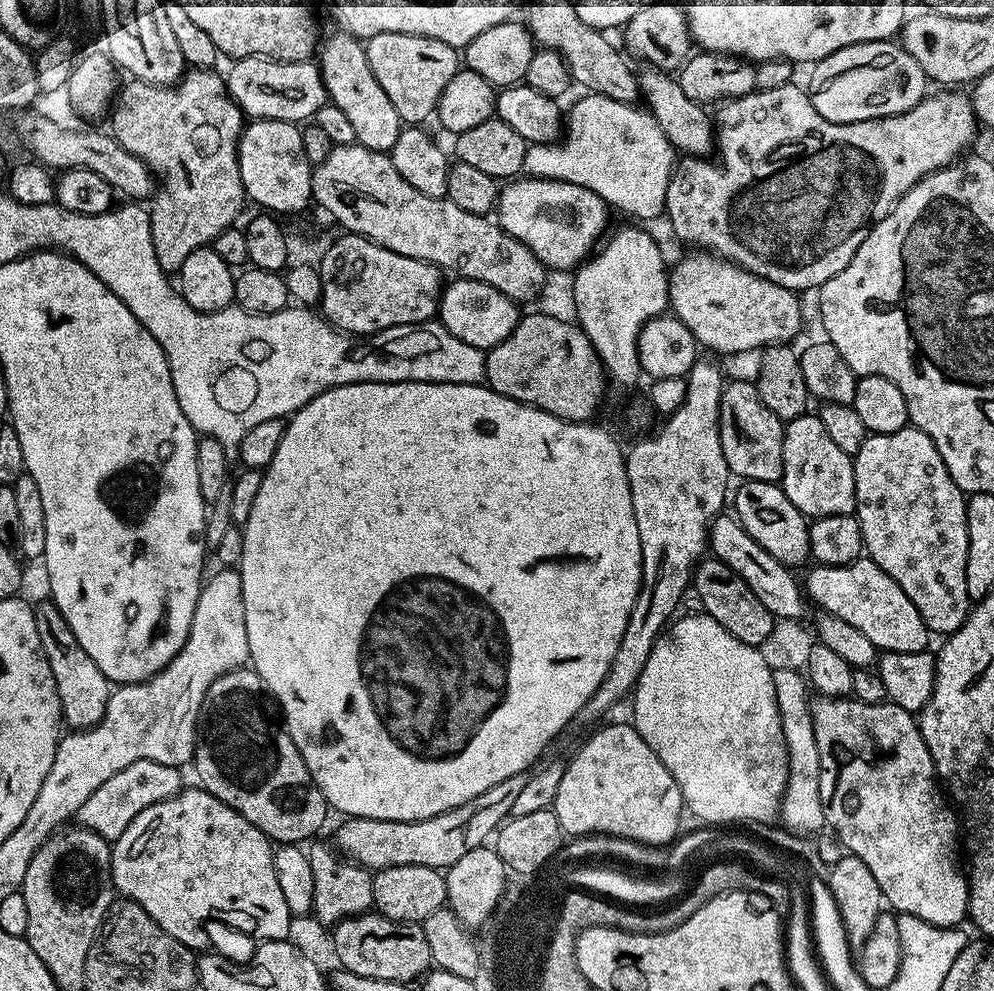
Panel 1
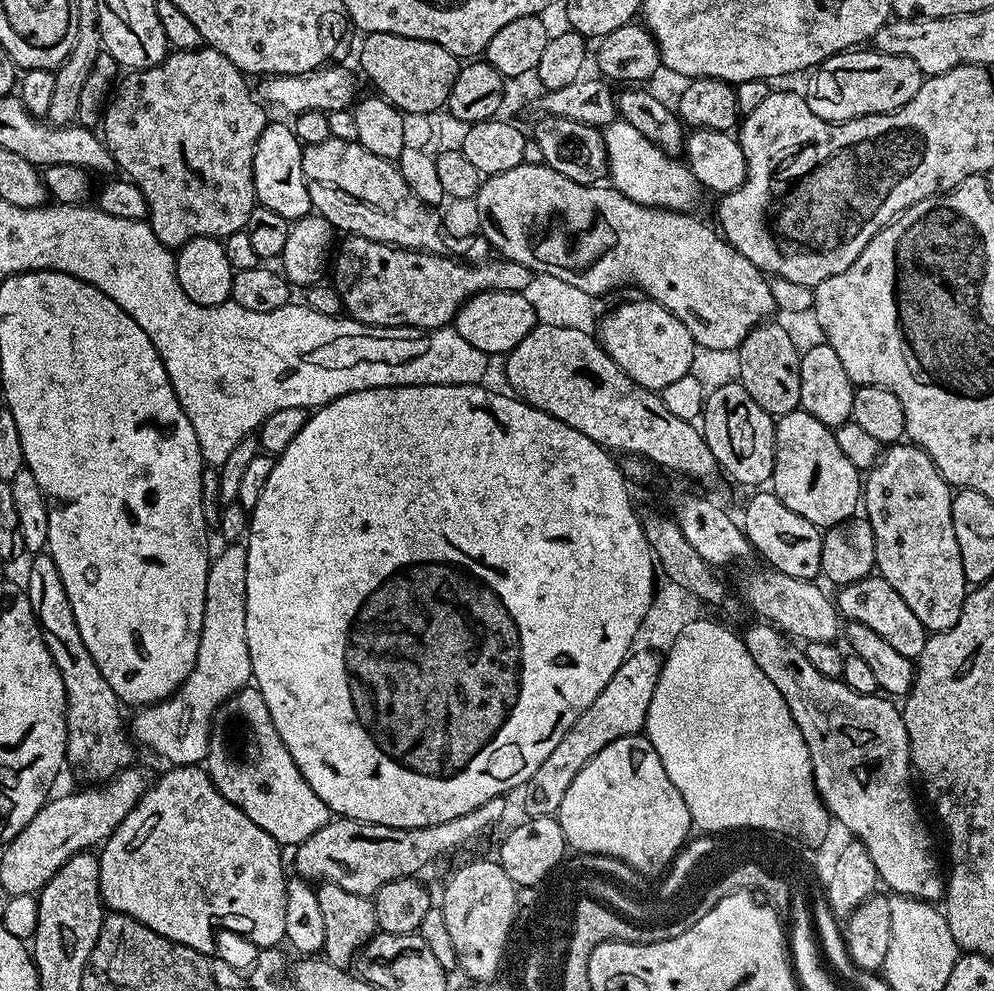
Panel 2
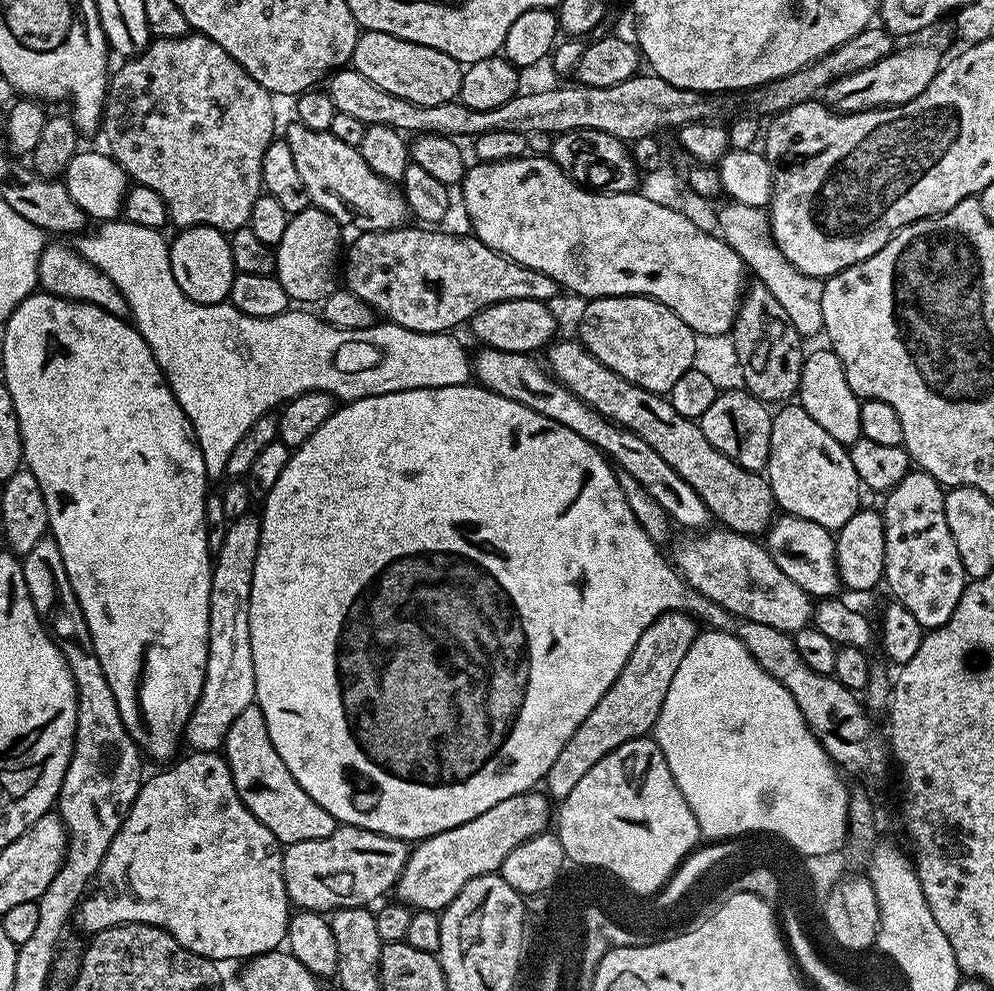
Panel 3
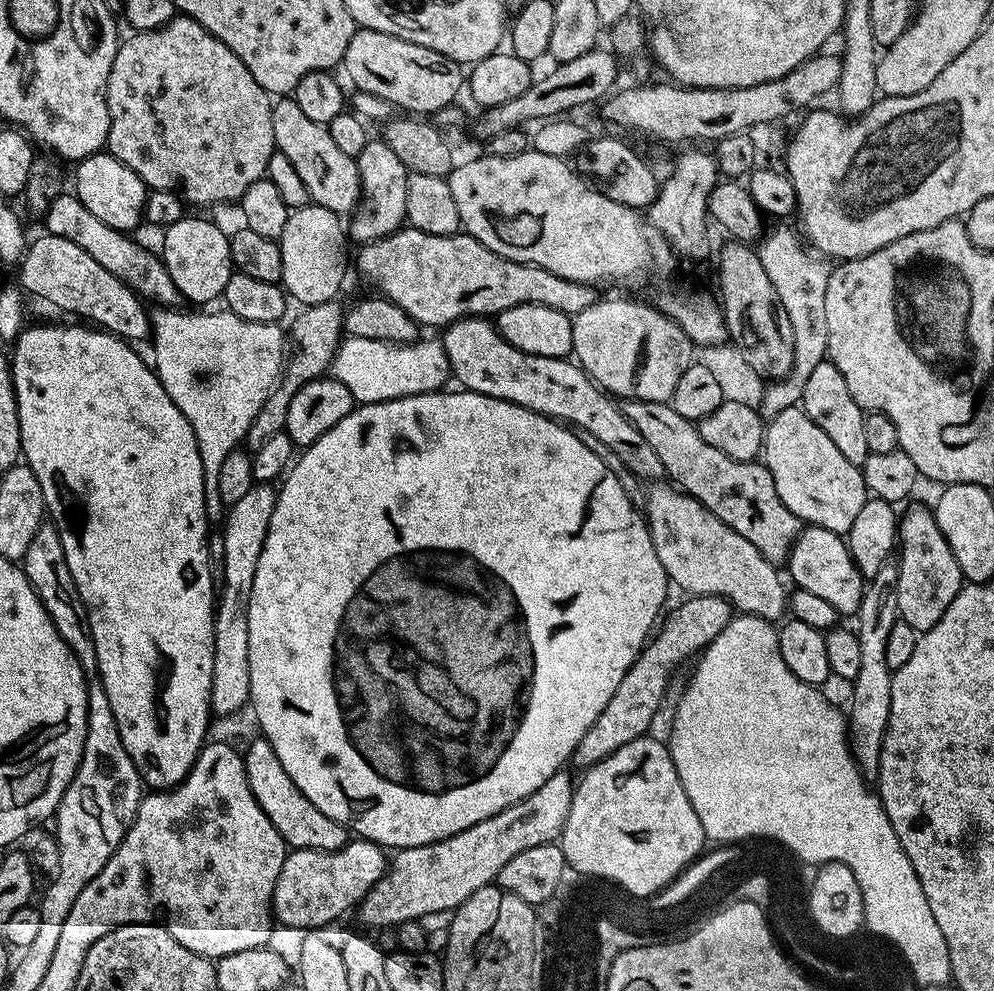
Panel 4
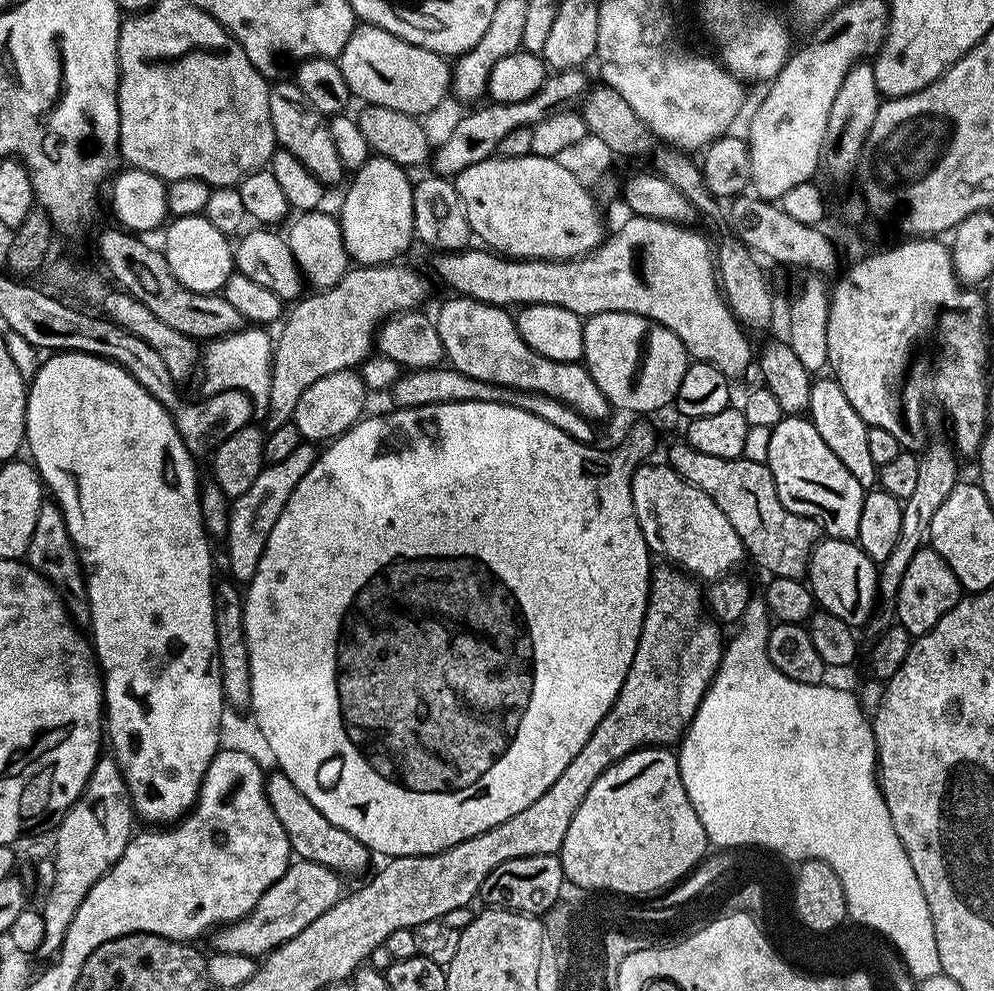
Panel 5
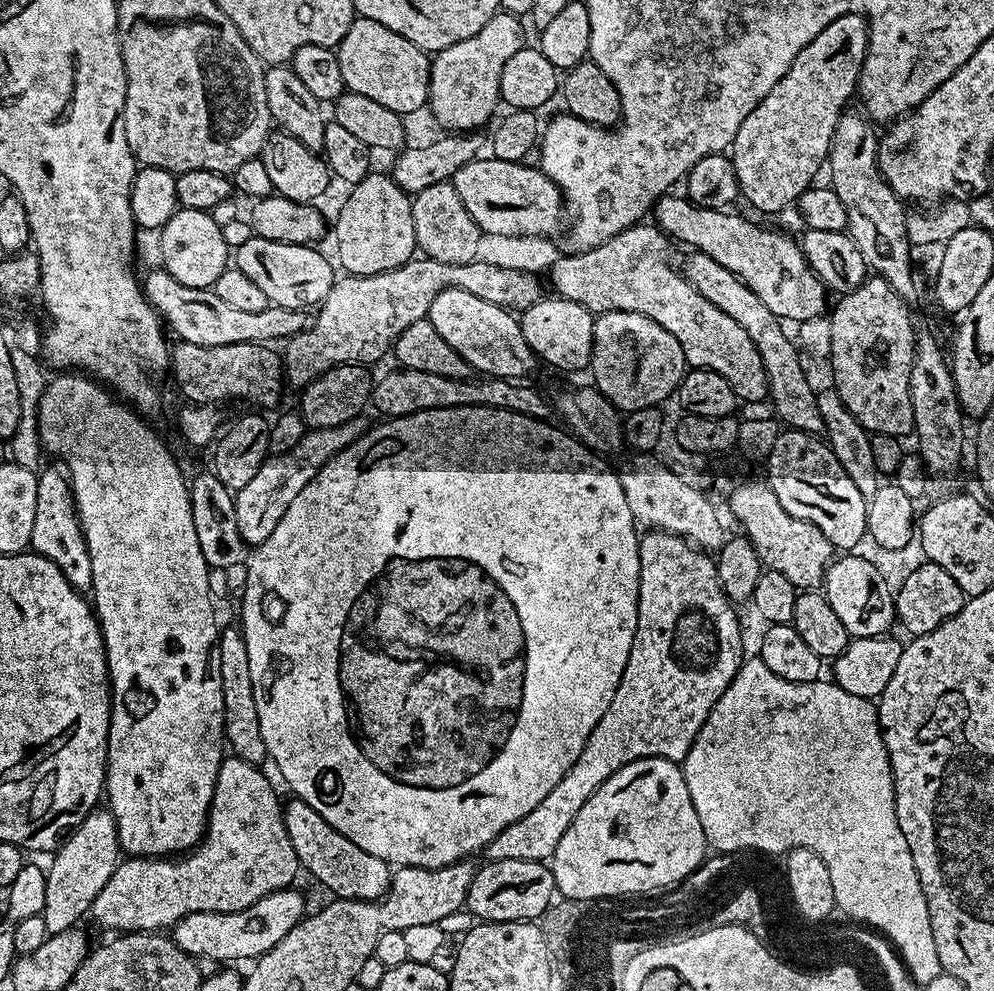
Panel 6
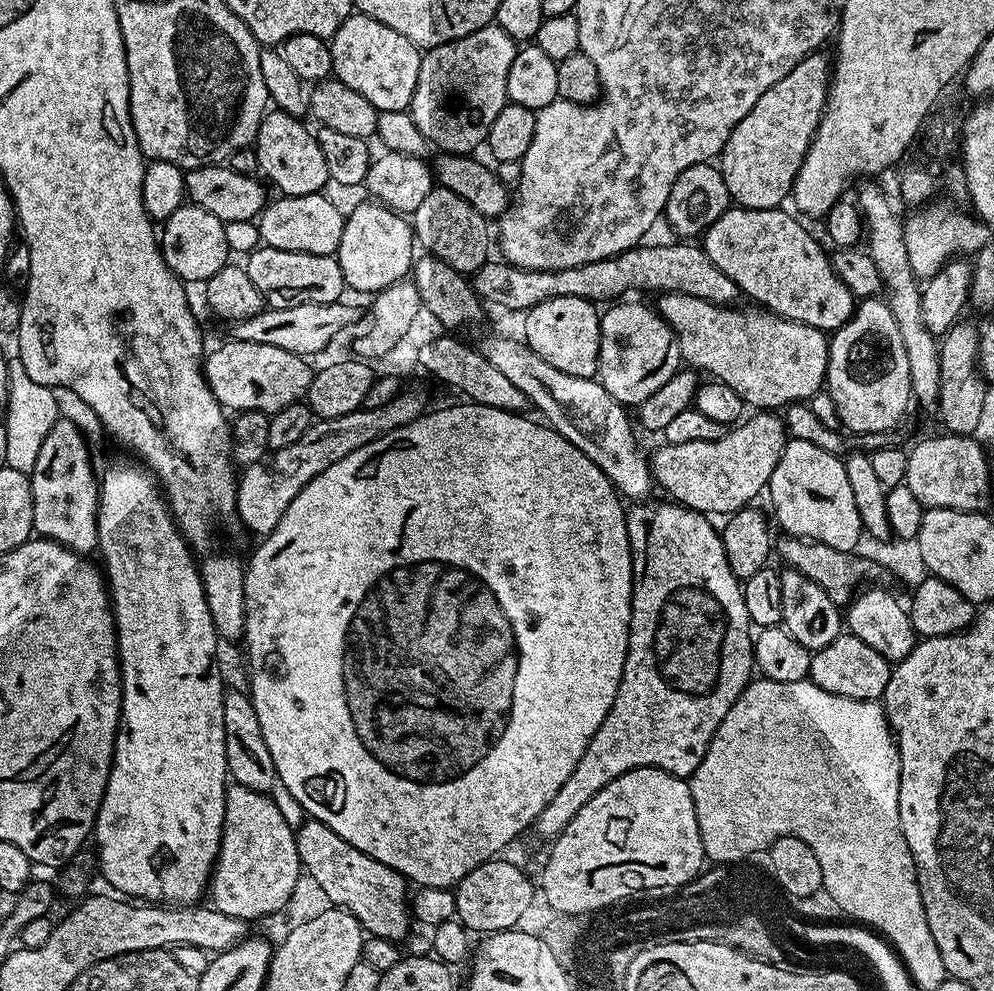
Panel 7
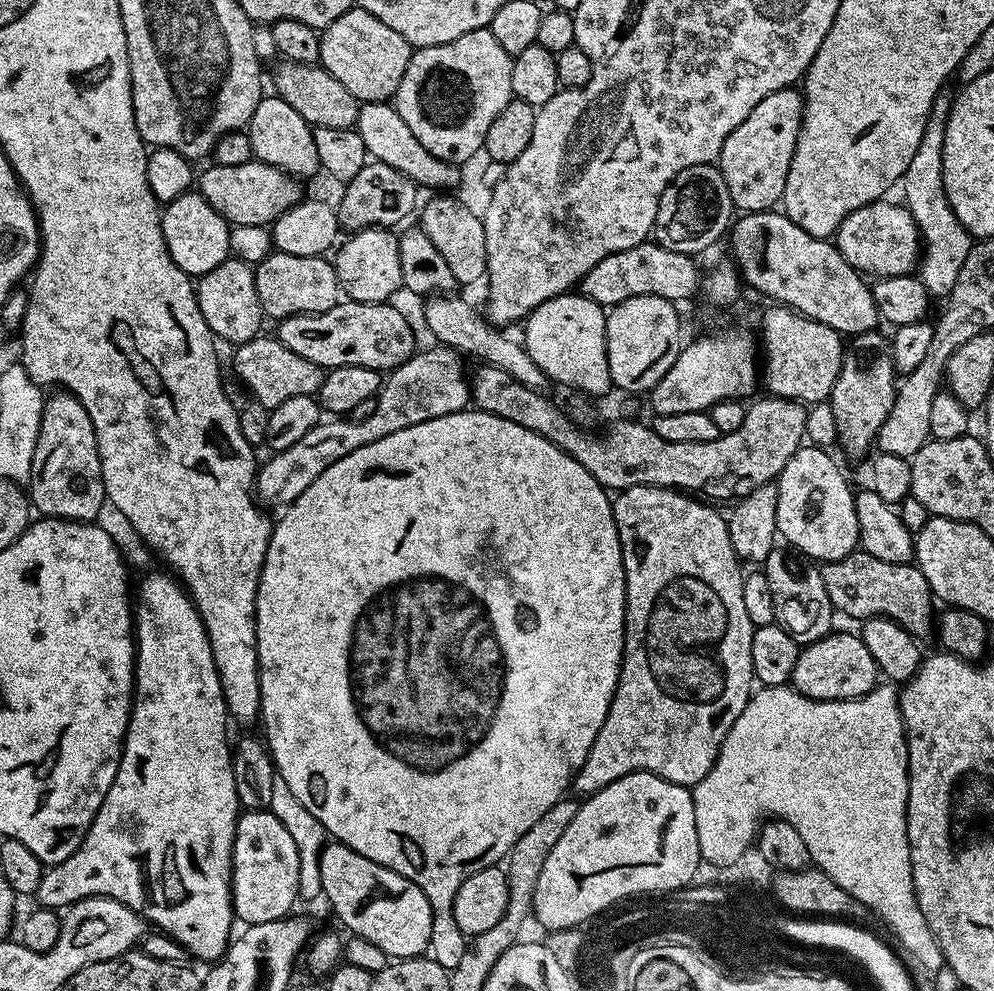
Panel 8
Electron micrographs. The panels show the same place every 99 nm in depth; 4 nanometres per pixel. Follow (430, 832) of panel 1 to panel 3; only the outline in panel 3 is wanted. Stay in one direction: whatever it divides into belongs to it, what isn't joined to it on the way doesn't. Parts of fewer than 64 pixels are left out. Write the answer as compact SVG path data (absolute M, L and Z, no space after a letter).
M340 824L330 838L314 838L283 849L284 881L288 903L293 909L331 914L339 908L372 906L379 896L393 891L408 861L410 848L398 838Z

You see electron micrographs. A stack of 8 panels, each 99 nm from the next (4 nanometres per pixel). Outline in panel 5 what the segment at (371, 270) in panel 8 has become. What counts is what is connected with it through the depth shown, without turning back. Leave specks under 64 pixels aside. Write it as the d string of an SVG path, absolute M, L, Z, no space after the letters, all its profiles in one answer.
M369 156L362 167L355 169L347 181L344 201L340 204L338 219L341 226L342 242L348 252L349 261L357 265L391 264L401 259L400 255L414 244L414 183L409 169L385 156Z

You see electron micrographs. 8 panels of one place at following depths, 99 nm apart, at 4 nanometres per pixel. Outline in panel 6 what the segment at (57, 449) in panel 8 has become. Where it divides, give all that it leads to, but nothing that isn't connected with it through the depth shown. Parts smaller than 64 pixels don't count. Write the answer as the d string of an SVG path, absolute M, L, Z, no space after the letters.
M45 467L38 475L38 507L34 513L34 530L30 534L32 539L31 551L39 556L50 558L58 570L81 594L92 591L92 567L88 544L84 540L84 531L76 513L76 499L72 493L72 483L59 467Z

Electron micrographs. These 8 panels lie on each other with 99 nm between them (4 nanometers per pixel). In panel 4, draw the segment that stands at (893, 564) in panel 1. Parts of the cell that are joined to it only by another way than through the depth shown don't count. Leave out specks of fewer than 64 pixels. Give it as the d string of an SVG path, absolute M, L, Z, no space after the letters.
M916 504L898 520L898 610L900 620L909 624L918 634L930 630L946 606L954 602L965 583L962 570L958 570L958 561L950 550L942 530L938 530L935 511L931 507L923 508Z

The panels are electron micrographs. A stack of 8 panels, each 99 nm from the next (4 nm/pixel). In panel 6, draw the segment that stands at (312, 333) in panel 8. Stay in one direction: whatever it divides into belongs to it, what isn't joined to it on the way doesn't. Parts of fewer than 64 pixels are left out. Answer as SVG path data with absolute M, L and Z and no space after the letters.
M160 266L142 276L142 287L145 298L160 313L165 325L171 331L173 328L180 340L190 342L194 346L267 345L272 342L268 340L287 341L289 337L303 332L306 328L303 311L275 306L258 310L258 314L238 310L222 302L222 298L218 298L218 294L211 288L182 286L182 282L178 282Z

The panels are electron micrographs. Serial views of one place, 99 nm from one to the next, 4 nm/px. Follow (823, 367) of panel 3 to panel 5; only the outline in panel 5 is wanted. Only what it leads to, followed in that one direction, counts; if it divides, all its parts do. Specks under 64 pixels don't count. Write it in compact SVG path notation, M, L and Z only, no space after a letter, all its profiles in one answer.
M816 378L812 381L810 402L806 411L807 419L812 421L814 430L822 434L822 442L826 442L830 450L834 450L838 462L842 462L842 466L846 466L846 470L850 470L850 474L858 478L860 485L866 490L875 489L878 484L878 466L874 462L874 457L870 455L866 438L868 424L862 422L862 418L858 418L858 410L850 406L850 401L846 399L846 394L836 379L820 379L824 378Z

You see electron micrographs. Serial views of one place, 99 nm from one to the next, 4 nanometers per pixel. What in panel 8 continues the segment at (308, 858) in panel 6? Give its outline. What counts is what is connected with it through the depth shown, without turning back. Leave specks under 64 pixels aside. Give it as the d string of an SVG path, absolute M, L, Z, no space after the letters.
M339 842L325 843L321 850L321 890L329 900L330 912L337 916L349 929L351 935L361 936L374 942L378 950L382 950L393 961L409 960L427 953L430 934L432 933L432 903L426 894L410 878L402 878L394 870L358 854L350 846Z

